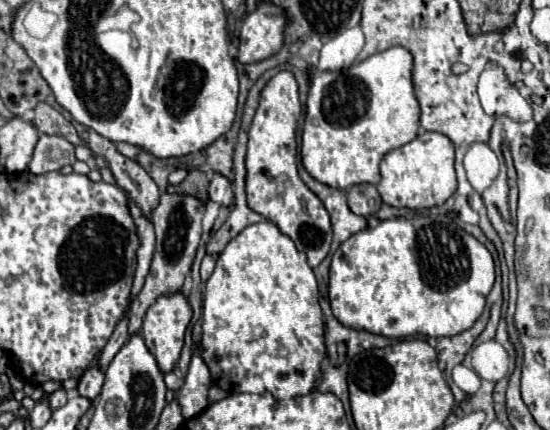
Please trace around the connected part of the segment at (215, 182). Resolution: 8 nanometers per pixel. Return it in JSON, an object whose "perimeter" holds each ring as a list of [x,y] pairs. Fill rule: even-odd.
{"perimeter":[[[213,175],[211,185],[209,185],[209,197],[217,205],[233,207],[233,189],[231,189],[231,183],[225,177],[221,177],[221,175]]]}

